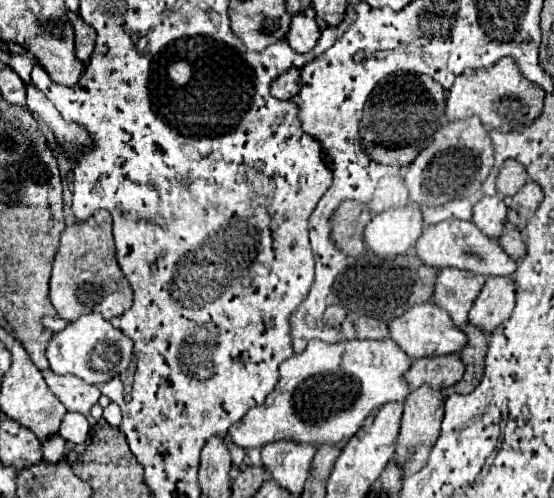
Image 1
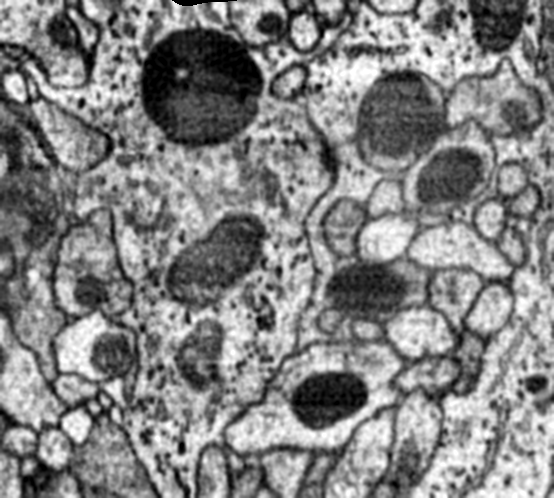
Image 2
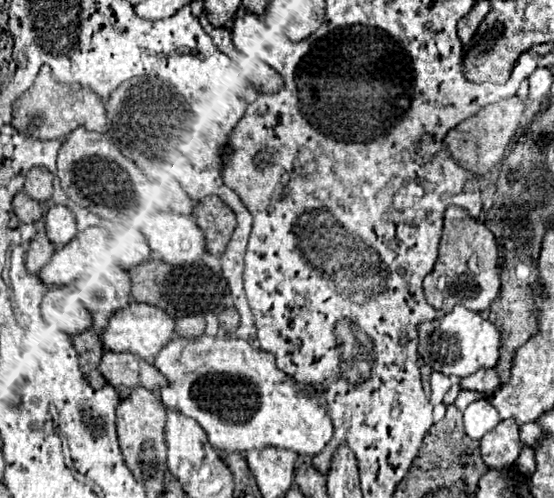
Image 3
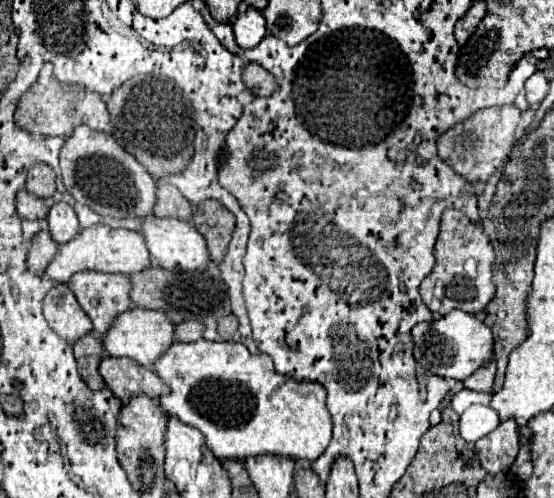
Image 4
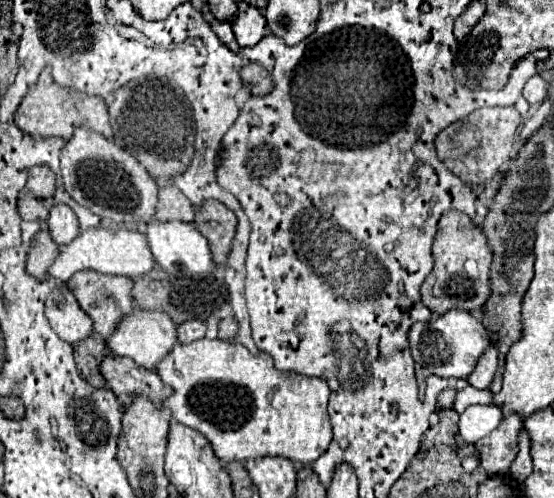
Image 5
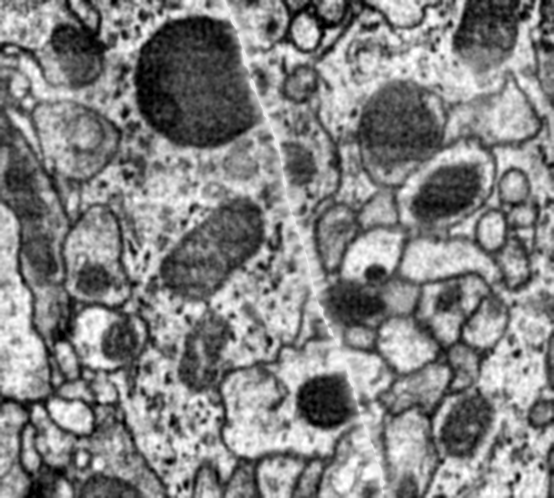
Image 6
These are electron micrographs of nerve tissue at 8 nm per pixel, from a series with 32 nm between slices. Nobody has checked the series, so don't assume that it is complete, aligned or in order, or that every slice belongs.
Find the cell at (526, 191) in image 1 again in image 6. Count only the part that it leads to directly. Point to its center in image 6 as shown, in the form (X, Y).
(522, 215)

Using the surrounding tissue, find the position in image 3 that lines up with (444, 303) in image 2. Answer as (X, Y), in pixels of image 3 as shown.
(111, 299)

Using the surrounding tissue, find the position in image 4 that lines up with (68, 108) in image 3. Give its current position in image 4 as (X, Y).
(70, 104)

